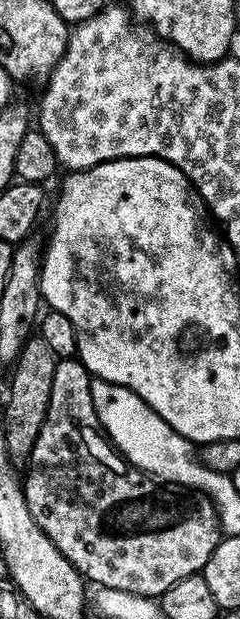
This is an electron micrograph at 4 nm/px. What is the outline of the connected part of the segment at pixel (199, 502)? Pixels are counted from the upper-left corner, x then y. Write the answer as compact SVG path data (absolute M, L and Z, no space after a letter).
M77 359L59 360L56 375L52 375L52 395L48 399L46 418L28 458L30 470L24 473L24 492L28 511L32 511L32 519L36 519L36 523L45 531L48 539L52 539L55 547L77 567L78 572L87 582L95 581L93 584L98 587L112 587L116 591L132 591L136 595L158 599L161 598L164 591L168 591L168 587L172 587L172 583L185 577L201 574L202 568L208 563L208 559L212 555L212 551L216 551L219 541L224 536L222 521L218 518L218 509L206 494L185 487L154 489L155 478L151 474L135 467L123 454L122 458L110 446L111 438L100 428L100 414L95 411L92 403L91 380L89 371L82 366L81 361Z

